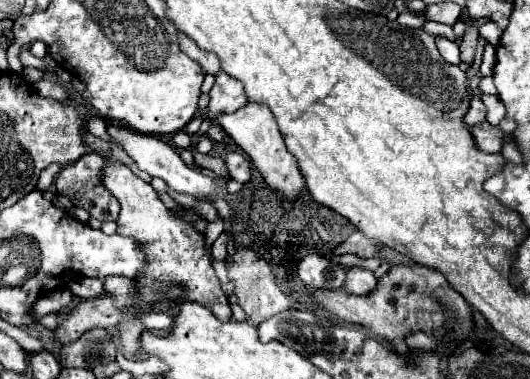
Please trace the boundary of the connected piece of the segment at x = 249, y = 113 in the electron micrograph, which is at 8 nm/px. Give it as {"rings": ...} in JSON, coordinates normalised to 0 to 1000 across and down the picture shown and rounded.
{"rings":[[[464,272],[460,282],[453,282],[442,298],[400,298],[389,282],[389,288],[377,288],[374,298],[392,309],[396,319],[408,319],[408,325],[419,330],[419,340],[449,377],[449,388],[457,388],[468,404],[468,414],[475,420],[475,430],[483,435],[483,446],[494,456],[498,478],[513,499],[528,504],[543,525],[558,525],[562,520],[562,509],[574,493],[574,467],[570,467],[570,456],[562,446],[562,430],[558,430],[555,409],[543,404],[543,393],[540,393],[540,383],[536,383],[536,372],[528,361],[528,346],[521,335],[517,303],[509,298],[509,288],[502,277]]]}

